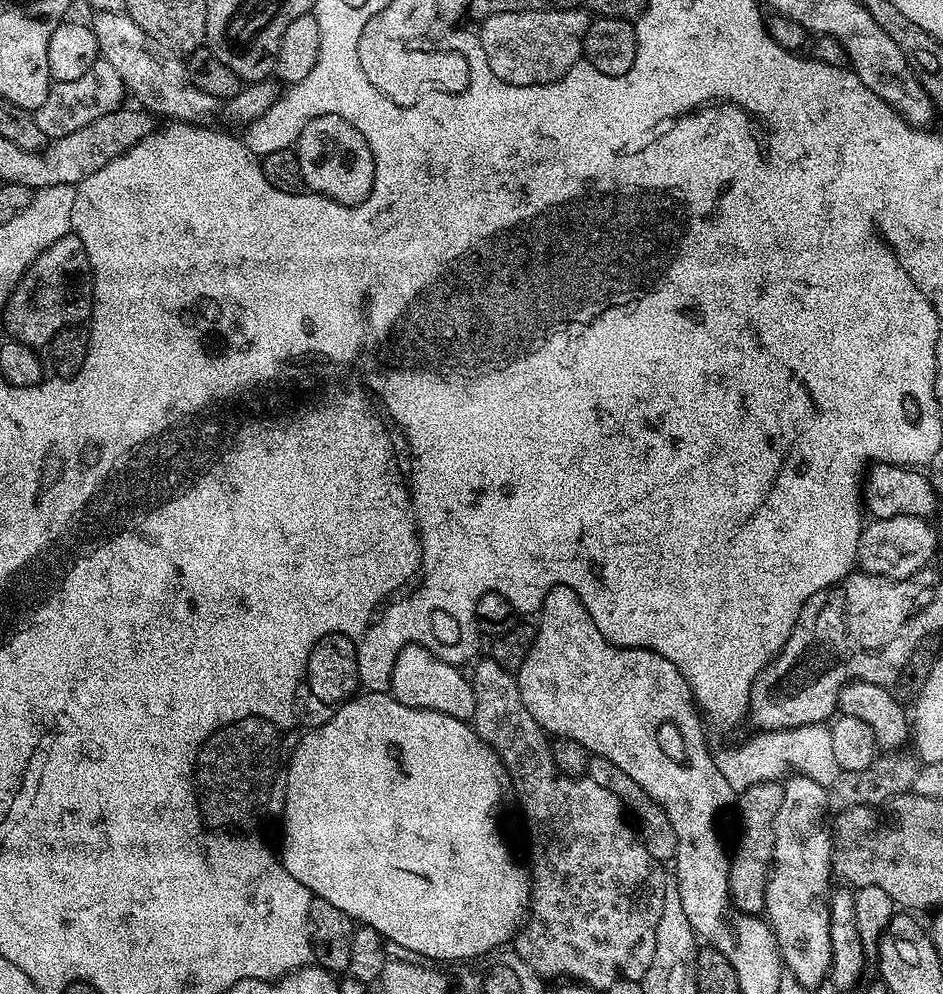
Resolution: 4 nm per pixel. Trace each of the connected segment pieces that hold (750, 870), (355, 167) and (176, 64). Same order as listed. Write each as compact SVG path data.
M779 781L756 783L737 795L734 832L730 840L728 893L731 905L743 915L759 915L765 906L765 886L772 863L773 824L781 810L784 788Z
M337 116L315 117L301 132L294 146L302 166L305 185L317 196L328 196L340 204L361 204L374 182L374 158L366 138L350 122Z
M123 11L96 12L93 17L90 27L100 47L100 56L110 62L114 70L118 70L125 89L131 95L132 92L136 95L136 100L140 103L137 105L143 106L157 117L168 116L164 118L195 125L207 121L204 119L218 108L218 102L213 96L198 90L198 86L190 82L185 61L175 55L157 51L150 43L148 35Z

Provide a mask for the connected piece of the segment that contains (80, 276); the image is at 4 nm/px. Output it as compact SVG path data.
M69 234L55 240L46 250L42 250L42 254L38 254L38 258L34 258L23 278L16 283L7 306L2 309L2 316L11 339L33 346L47 346L54 334L79 325L79 320L87 321L91 310L90 269L86 250L75 234Z

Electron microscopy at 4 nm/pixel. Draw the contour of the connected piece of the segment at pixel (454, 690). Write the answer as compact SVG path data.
M408 644L398 654L392 671L390 695L402 706L410 706L418 710L434 710L438 714L450 714L459 720L471 721L474 710L474 694L472 682L464 676L457 665L438 658L421 644Z

